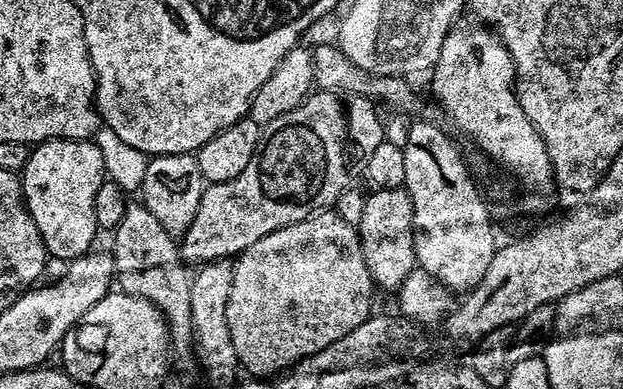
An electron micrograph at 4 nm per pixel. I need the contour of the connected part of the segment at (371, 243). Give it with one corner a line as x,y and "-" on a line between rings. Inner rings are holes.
373,188
365,196
361,221
358,224
362,259
366,259
366,271
370,271
373,286
377,290
399,290
400,285
417,268
414,255
414,235
412,234
412,216
414,203
410,203
408,190

